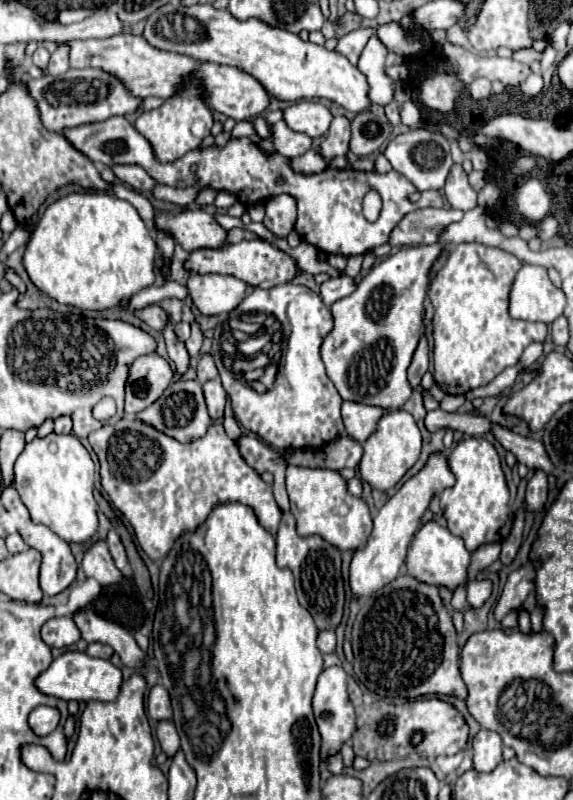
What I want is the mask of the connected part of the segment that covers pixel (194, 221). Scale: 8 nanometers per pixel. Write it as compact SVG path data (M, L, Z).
M200 207L182 209L176 215L158 211L154 217L154 227L168 233L188 253L202 247L218 249L224 245L226 237L226 231L214 221L214 217Z

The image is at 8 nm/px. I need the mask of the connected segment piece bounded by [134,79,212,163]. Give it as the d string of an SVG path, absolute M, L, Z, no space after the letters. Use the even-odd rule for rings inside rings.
M186 79L182 85L182 91L176 97L166 99L166 103L158 109L146 111L136 119L136 131L146 137L146 141L152 145L152 151L156 153L156 159L160 163L170 163L186 155L188 151L196 149L204 137L210 135L212 129L212 113L202 101L202 89L196 79Z

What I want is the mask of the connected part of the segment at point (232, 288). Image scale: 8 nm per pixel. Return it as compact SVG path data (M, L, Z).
M192 273L186 287L194 307L202 315L210 317L210 315L222 315L232 311L244 299L248 285L232 275Z

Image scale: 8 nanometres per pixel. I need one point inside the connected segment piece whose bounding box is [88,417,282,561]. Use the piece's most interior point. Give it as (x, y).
(163, 487)

